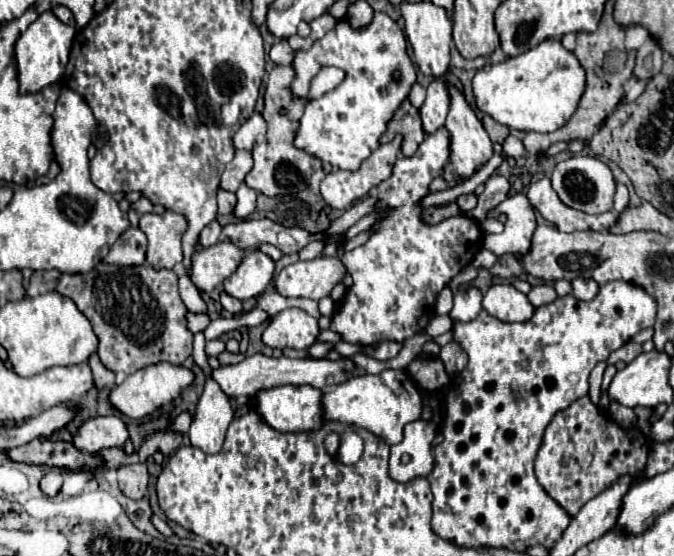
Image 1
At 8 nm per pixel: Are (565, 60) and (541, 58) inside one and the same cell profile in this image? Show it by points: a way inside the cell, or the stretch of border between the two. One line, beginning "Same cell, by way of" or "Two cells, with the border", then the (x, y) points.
Same cell, by way of (562, 57)

